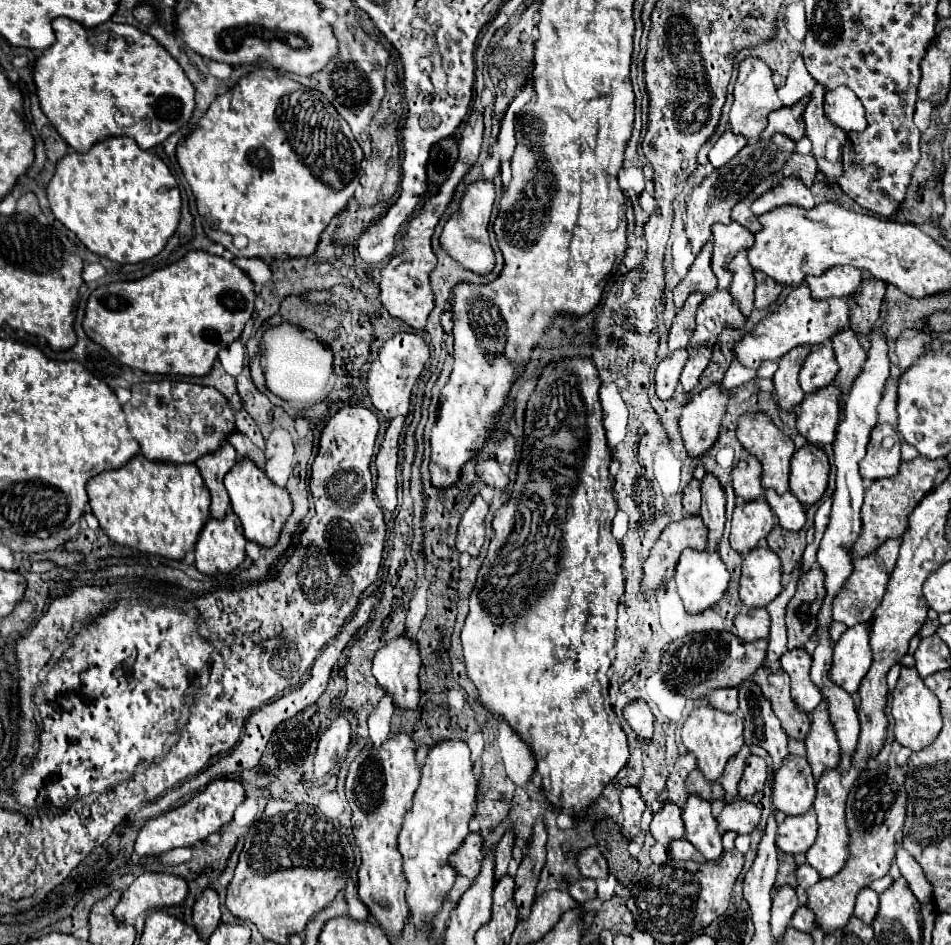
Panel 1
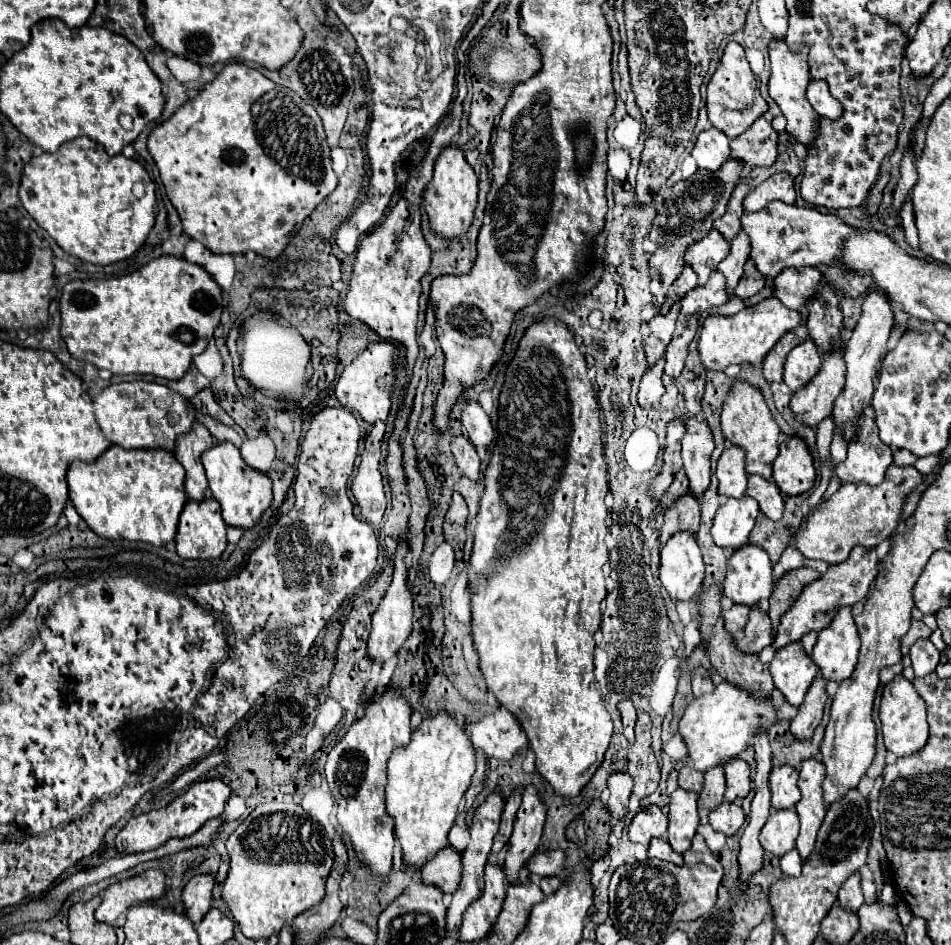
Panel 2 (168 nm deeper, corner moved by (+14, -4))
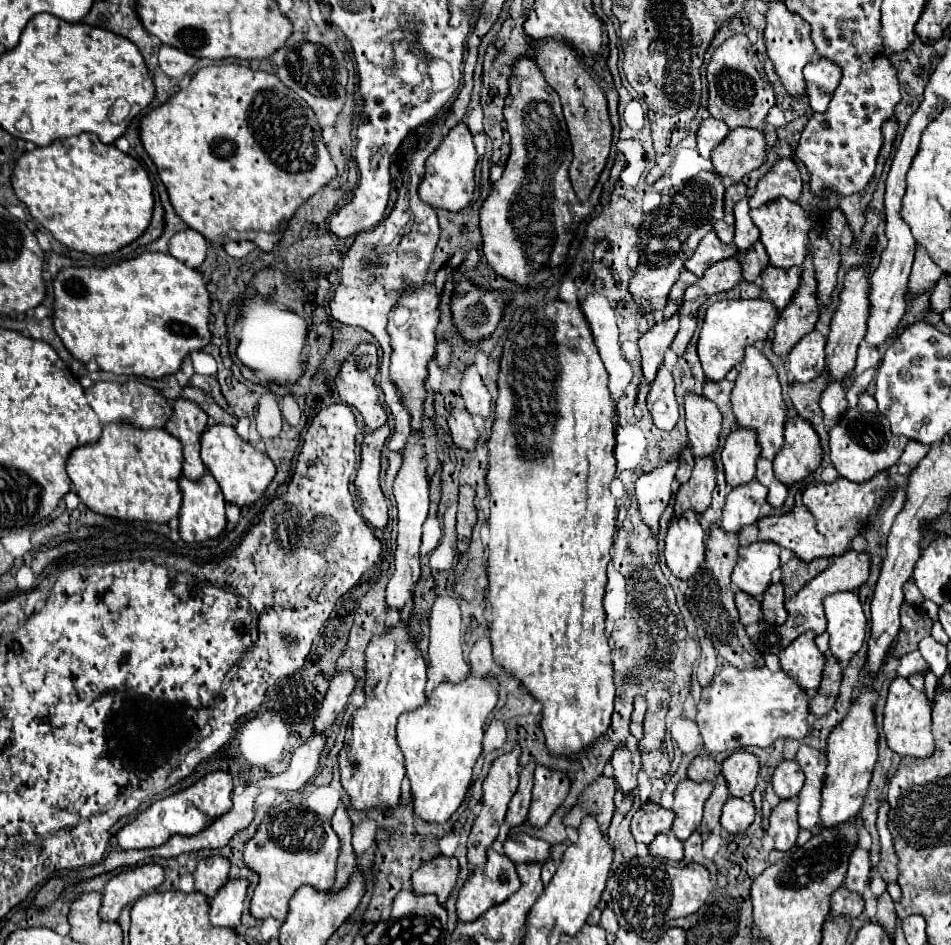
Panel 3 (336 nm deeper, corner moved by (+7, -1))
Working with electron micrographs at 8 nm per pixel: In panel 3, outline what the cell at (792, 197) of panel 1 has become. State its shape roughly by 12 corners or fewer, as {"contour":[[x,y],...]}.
{"contour":[[778,160],[756,186],[750,208],[780,196],[798,200],[802,178],[790,160]]}

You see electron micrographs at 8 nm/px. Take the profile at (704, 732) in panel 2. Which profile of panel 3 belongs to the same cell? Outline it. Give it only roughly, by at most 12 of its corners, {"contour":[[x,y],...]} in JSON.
{"contour":[[722,668],[696,724],[712,754],[806,738],[786,672]]}

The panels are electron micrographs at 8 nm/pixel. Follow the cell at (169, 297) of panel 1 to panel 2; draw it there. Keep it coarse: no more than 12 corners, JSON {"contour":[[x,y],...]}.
{"contour":[[175,255],[71,281],[61,337],[113,375],[181,379],[223,289]]}

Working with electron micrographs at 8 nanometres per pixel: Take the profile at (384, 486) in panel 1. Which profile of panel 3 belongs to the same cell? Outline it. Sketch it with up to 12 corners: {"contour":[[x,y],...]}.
{"contour":[[390,434],[364,436],[356,494],[362,518],[384,528],[388,504],[380,490],[380,452]]}

